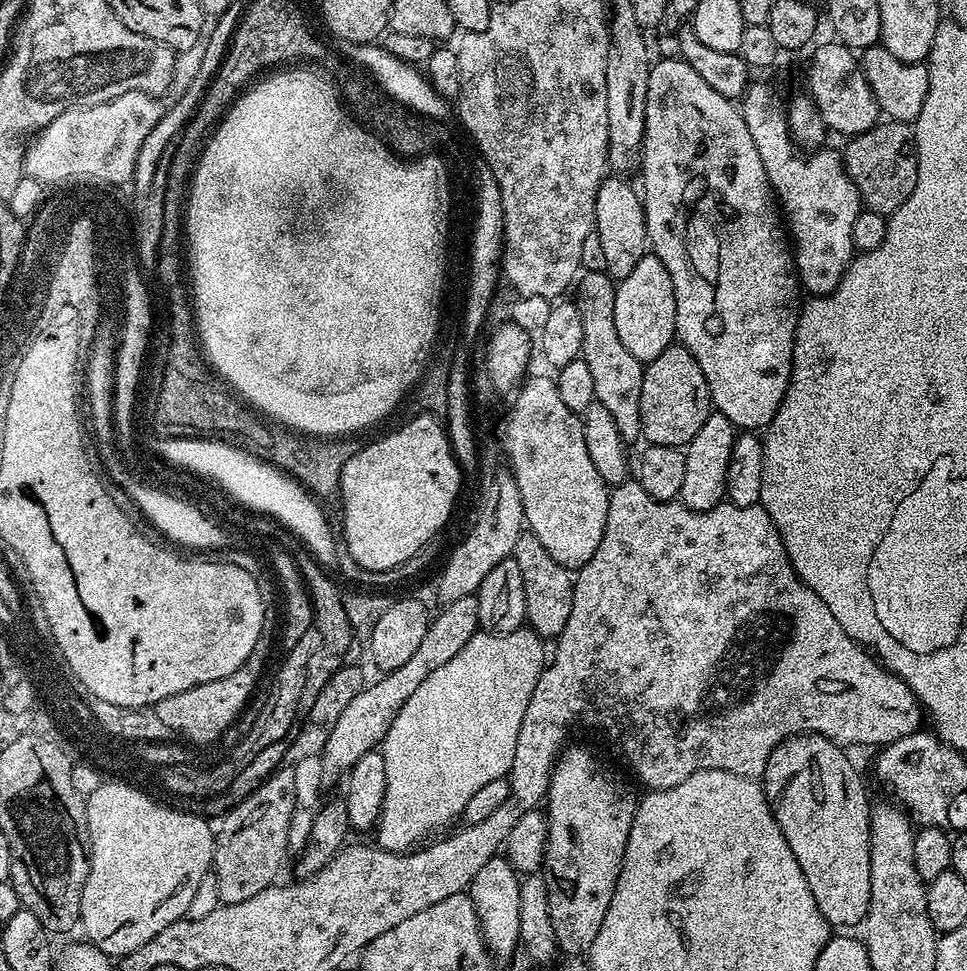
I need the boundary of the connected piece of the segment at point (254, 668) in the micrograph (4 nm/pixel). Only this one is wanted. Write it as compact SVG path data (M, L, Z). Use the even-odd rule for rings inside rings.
M266 626L254 646L250 650L250 658L234 670L234 674L226 674L226 678L214 678L214 682L202 682L202 686L194 686L190 690L182 690L182 694L174 694L170 698L162 698L162 702L151 705L159 721L168 726L172 734L185 736L196 744L212 744L236 719L240 711L248 704L260 675L264 672L264 663L268 660L268 639L274 636L272 628Z

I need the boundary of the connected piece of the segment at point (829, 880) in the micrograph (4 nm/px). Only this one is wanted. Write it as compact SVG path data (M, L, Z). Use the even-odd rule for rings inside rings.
M801 734L799 736L789 736L782 741L778 747L768 755L766 770L762 777L762 787L768 796L768 804L772 808L774 818L794 854L798 858L798 866L802 866L802 874L806 874L806 883L810 885L810 894L814 894L814 902L818 902L818 910L827 918L829 925L838 927L840 930L852 930L852 927L863 925L864 917L868 915L870 906L870 834L872 833L872 810L873 801L868 801L868 792L864 789L864 780L856 773L856 768L852 765L852 760L847 756L845 749L839 744L830 742L825 736L813 736L811 734Z

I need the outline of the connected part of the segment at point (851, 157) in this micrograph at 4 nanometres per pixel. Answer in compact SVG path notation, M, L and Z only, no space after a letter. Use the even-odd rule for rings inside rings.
M897 120L878 122L870 130L851 137L842 148L844 169L858 190L863 207L886 218L891 216L910 194L914 194L914 182L918 182L918 158L916 134L912 124Z

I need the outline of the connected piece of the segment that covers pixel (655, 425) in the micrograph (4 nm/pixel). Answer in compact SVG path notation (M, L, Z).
M679 342L668 345L658 358L644 364L642 402L640 403L640 431L648 444L674 446L683 449L698 434L702 422L714 411L710 390L702 374L702 366Z

